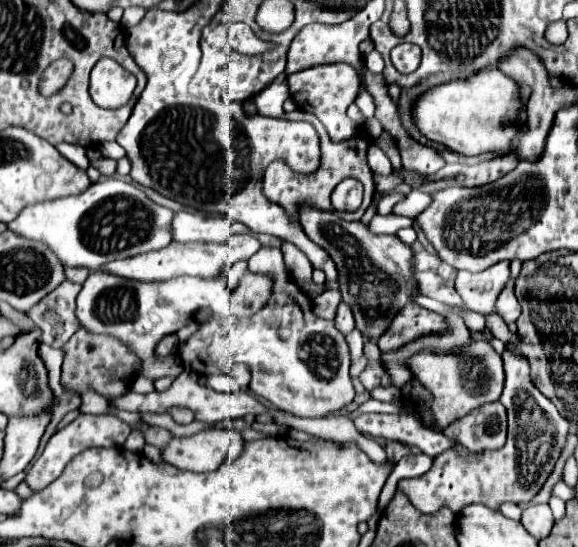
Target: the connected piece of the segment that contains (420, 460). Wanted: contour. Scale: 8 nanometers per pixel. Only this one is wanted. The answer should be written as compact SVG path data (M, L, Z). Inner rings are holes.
M411 453L407 457L403 457L397 465L395 471L389 475L381 497L379 497L379 509L385 509L389 503L389 495L393 493L393 489L397 487L399 479L409 479L409 477L421 477L431 469L431 457L423 455L423 453Z

